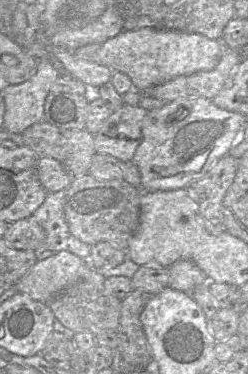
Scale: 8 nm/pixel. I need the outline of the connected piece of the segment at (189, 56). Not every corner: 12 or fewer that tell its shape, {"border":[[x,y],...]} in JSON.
{"border":[[144,27],[90,60],[144,92],[214,69],[221,39]]}

